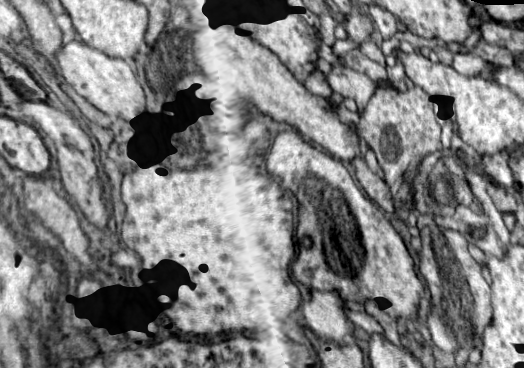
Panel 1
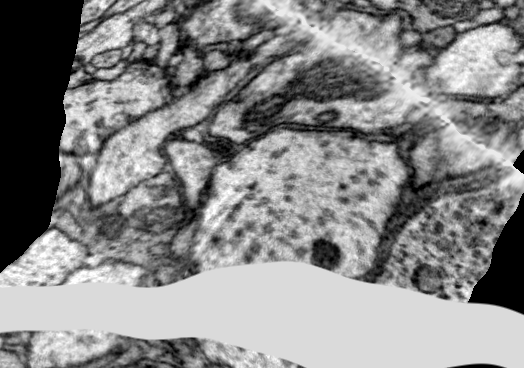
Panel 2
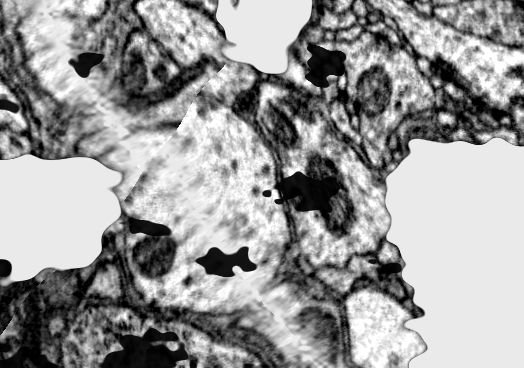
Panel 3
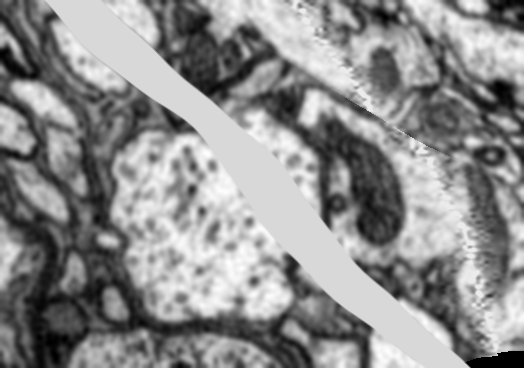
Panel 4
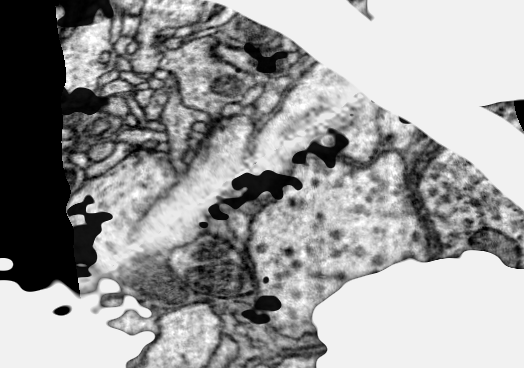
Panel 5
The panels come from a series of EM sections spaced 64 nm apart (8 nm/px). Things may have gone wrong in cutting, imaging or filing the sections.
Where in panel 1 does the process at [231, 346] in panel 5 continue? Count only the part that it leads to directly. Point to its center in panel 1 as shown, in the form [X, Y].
[99, 118]

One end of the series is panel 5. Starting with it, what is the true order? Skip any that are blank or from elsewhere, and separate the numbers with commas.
5, 1, 4, 2, 3

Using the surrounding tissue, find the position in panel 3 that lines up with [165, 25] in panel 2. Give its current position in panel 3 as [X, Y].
[357, 16]

